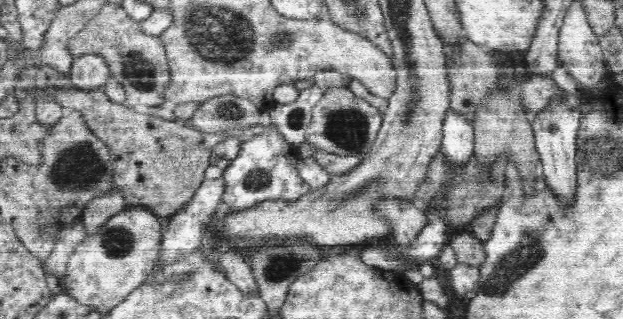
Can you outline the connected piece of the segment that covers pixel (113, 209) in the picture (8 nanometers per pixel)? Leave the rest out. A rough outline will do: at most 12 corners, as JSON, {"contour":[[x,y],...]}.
{"contour":[[115,185],[91,200],[80,219],[87,237],[127,207]]}

